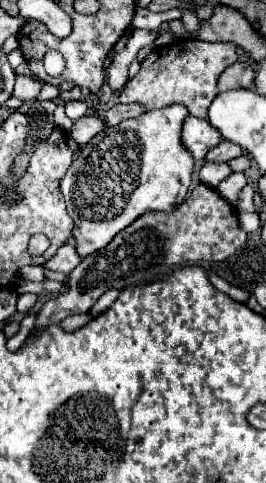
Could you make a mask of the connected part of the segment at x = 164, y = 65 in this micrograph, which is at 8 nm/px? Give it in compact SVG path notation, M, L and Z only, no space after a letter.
M179 39L167 47L155 47L145 61L141 61L141 71L127 81L127 85L119 91L119 103L139 103L147 109L161 109L173 103L181 103L189 109L191 115L207 119L207 111L211 101L217 97L219 75L237 61L237 47L233 43L207 43L199 39Z

